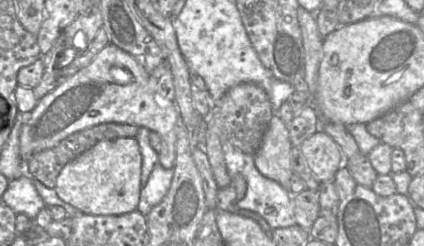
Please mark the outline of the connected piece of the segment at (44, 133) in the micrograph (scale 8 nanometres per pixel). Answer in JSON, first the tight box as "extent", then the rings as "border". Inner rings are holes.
{"extent":[20,44,180,169],"border":[[[108,44],[85,68],[42,97],[20,132],[20,156],[27,163],[40,151],[58,145],[76,132],[104,123],[145,127],[162,138],[158,162],[165,169],[175,167],[176,125],[180,115],[175,103],[161,102],[154,93],[150,75],[133,56]]]}

